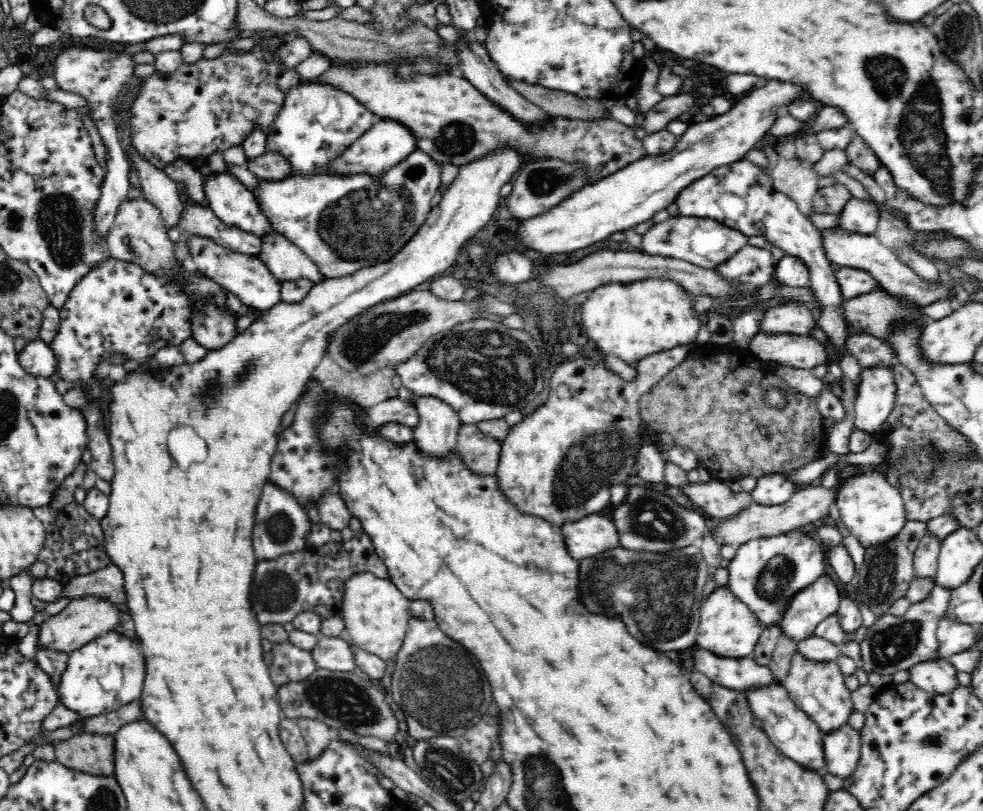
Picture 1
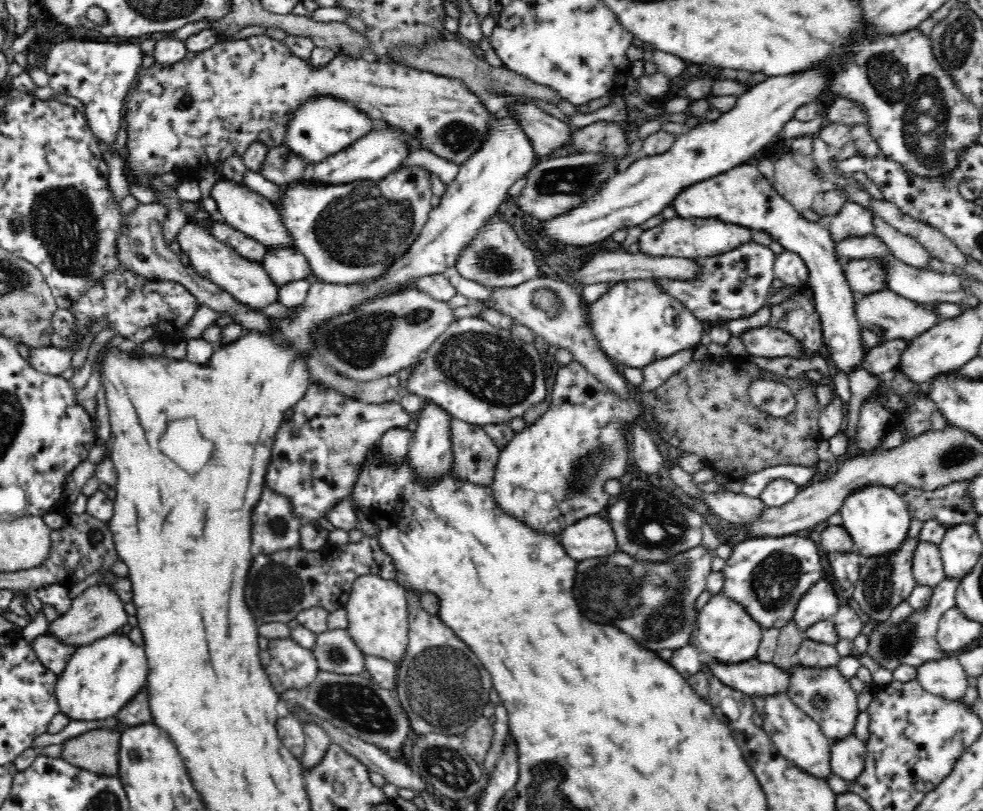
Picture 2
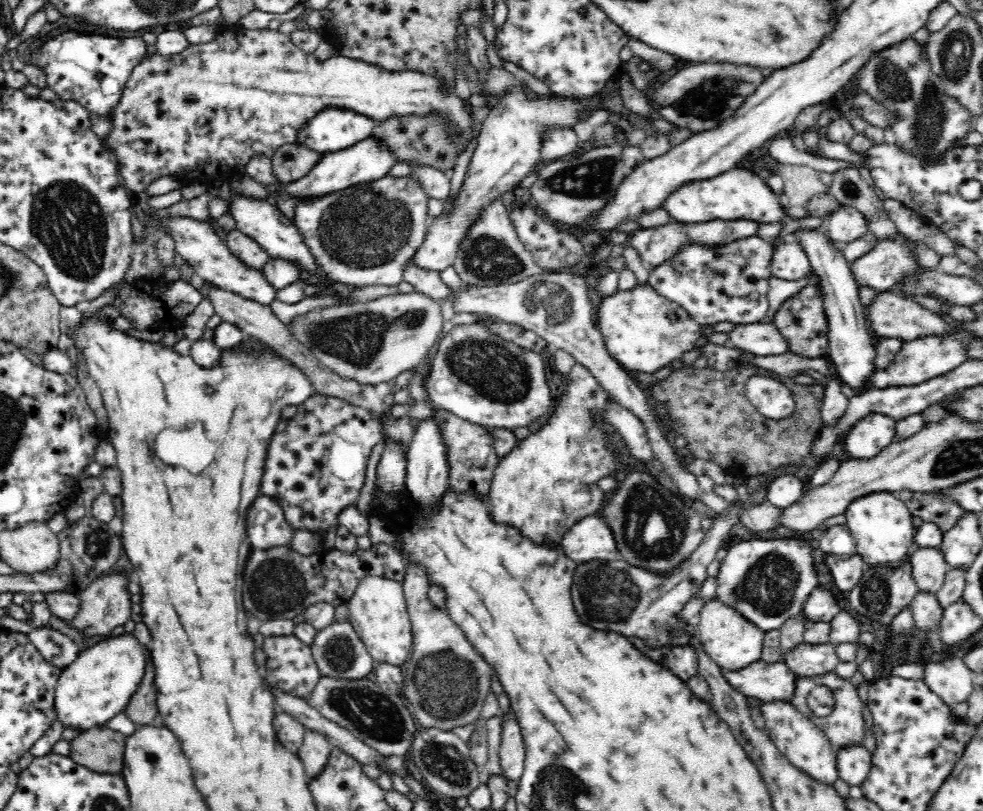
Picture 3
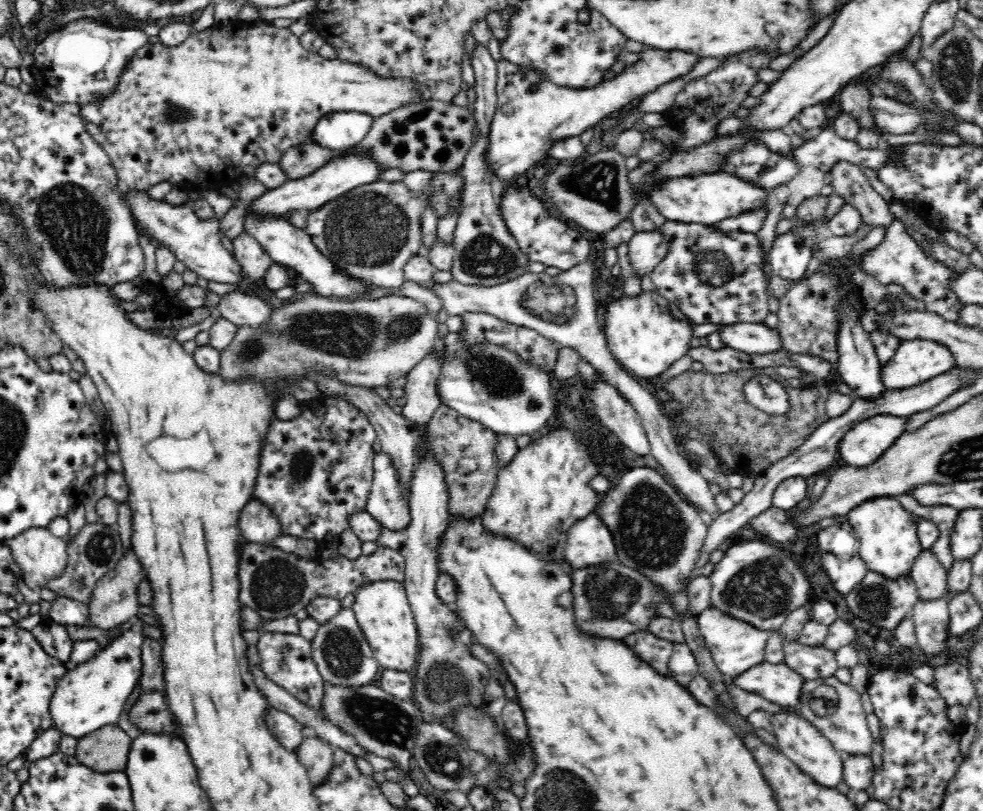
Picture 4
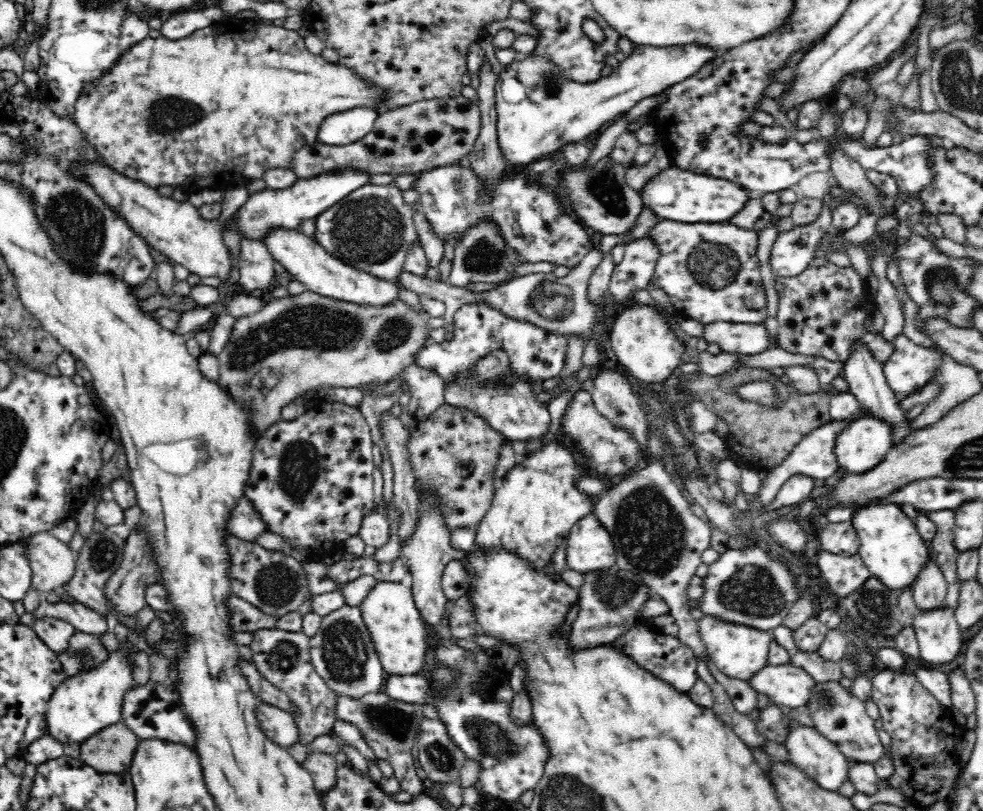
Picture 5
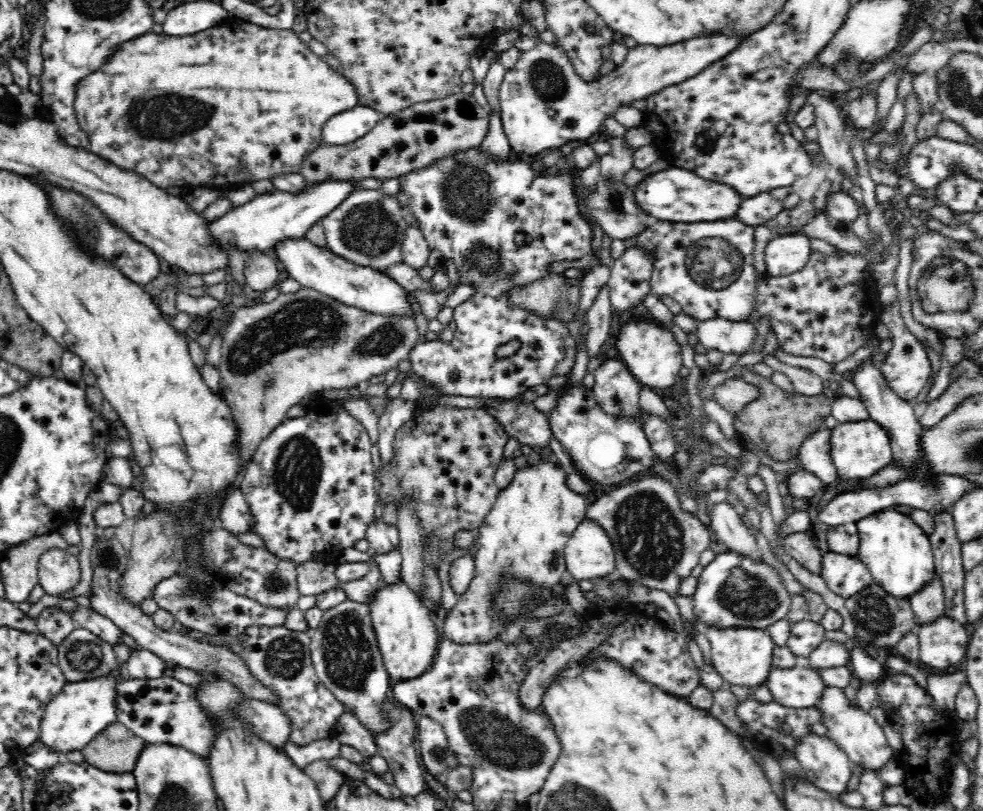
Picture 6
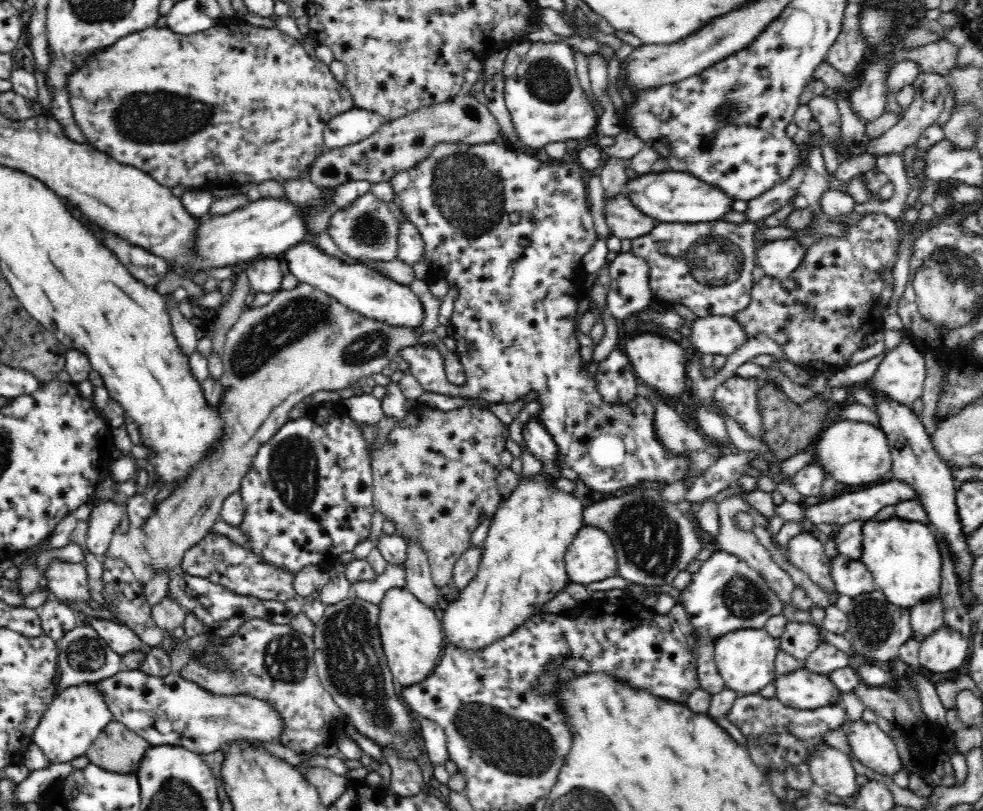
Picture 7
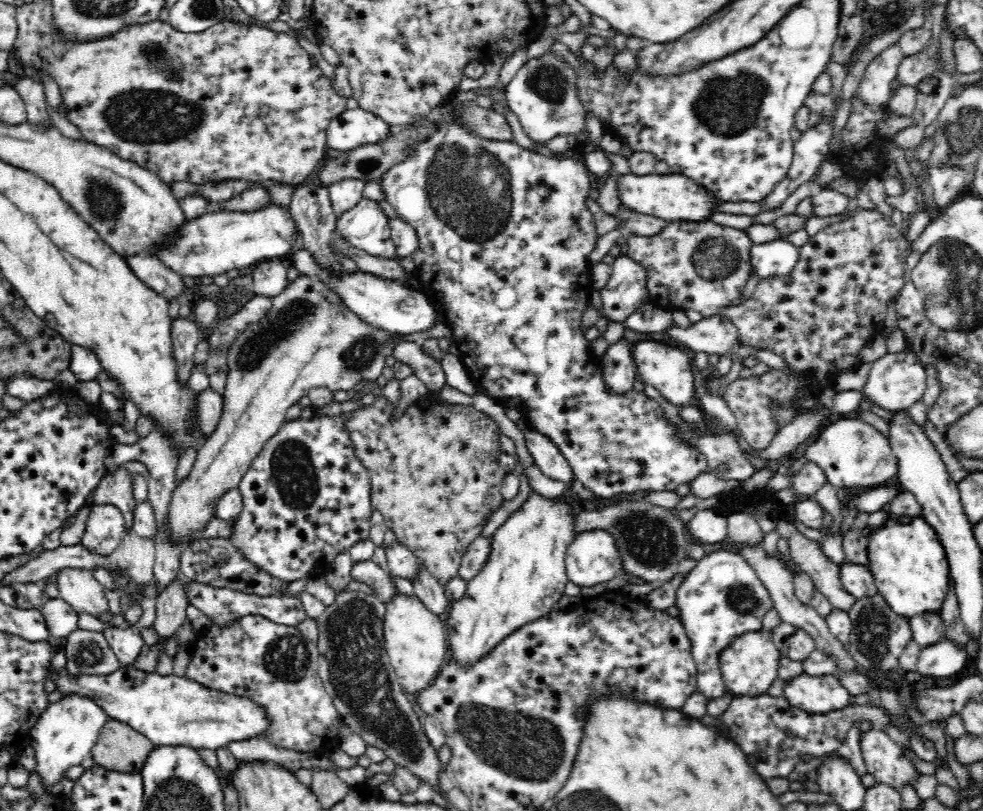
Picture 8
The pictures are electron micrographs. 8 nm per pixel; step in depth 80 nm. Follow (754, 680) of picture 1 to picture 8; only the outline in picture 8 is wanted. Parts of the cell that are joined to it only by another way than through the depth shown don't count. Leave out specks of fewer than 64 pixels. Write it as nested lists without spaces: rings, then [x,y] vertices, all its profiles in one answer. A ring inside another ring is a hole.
[[[805,672],[785,681],[783,697],[792,706],[798,707],[806,712],[828,712],[838,710],[850,705],[851,695],[840,685],[835,675],[812,676]]]

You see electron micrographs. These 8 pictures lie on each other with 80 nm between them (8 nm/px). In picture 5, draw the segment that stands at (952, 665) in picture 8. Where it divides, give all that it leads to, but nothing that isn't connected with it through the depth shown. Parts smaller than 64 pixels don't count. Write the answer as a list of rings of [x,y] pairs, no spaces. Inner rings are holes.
[[[942,607],[919,610],[913,628],[919,644],[919,658],[932,664],[948,664],[962,648],[962,631],[955,622],[954,610]]]

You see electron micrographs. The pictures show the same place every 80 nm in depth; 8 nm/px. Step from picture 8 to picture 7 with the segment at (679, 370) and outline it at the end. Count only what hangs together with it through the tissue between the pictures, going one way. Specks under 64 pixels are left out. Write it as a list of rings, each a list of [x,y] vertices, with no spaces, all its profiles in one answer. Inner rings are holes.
[[[633,332],[629,334],[624,344],[624,353],[632,365],[634,374],[651,389],[658,389],[668,396],[678,396],[684,392],[686,380],[686,364],[691,357],[688,356],[685,346],[655,332]]]

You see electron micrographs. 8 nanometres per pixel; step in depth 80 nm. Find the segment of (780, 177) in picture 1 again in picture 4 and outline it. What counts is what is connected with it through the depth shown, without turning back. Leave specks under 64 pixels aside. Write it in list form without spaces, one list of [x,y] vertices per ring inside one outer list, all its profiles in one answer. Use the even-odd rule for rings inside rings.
[[[808,164],[798,166],[798,172],[785,184],[790,194],[785,201],[786,204],[782,204],[782,208],[797,208],[804,200],[814,195],[821,195],[821,189],[825,185],[824,174],[825,172],[820,168]]]

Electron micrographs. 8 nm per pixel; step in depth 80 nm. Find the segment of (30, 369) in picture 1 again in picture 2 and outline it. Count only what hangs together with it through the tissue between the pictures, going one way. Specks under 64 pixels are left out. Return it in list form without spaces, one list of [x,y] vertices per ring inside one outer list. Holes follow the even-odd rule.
[[[52,346],[30,348],[26,362],[38,372],[59,375],[66,368],[72,367],[71,360],[75,350],[72,346],[70,350],[62,350]]]

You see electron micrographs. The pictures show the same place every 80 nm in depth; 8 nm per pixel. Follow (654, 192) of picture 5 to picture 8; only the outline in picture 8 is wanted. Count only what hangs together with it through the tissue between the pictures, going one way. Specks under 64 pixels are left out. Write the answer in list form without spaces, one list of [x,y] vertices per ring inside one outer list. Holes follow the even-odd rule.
[[[630,173],[619,178],[619,195],[624,206],[642,215],[660,217],[666,222],[707,221],[718,213],[718,206],[724,201],[716,199],[707,188],[696,184],[691,178],[678,173],[648,174],[638,176]]]

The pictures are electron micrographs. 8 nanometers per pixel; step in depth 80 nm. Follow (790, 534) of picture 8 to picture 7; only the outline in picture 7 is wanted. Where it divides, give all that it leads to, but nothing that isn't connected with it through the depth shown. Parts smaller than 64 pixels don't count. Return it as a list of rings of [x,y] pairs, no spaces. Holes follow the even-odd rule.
[[[801,532],[788,541],[787,554],[793,565],[806,573],[813,583],[824,591],[835,592],[830,575],[830,560],[822,542],[811,532]]]

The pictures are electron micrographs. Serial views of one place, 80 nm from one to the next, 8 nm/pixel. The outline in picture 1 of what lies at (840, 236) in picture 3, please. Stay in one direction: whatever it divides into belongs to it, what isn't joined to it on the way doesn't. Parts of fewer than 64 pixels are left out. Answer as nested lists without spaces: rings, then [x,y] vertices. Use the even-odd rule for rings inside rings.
[[[853,197],[840,213],[839,226],[850,232],[873,235],[881,218],[882,210],[879,204]]]

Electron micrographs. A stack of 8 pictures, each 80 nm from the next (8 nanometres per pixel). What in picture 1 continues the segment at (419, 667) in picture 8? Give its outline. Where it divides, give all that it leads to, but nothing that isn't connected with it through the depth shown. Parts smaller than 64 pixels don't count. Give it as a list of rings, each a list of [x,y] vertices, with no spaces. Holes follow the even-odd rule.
[[[370,572],[354,574],[346,580],[341,600],[340,616],[344,620],[344,633],[360,648],[382,660],[392,660],[402,646],[411,620],[409,604],[410,600],[390,580],[380,579]]]

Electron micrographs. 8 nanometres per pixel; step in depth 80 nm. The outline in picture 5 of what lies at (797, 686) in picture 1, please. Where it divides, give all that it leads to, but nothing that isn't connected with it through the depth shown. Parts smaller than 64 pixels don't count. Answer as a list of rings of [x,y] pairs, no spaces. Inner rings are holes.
[[[829,681],[816,683],[811,693],[811,698],[805,705],[805,711],[810,716],[813,726],[818,729],[828,740],[831,740],[844,753],[850,761],[874,763],[878,758],[887,754],[886,740],[881,732],[874,728],[874,719],[866,713],[864,701],[859,700],[839,682]],[[830,693],[834,697],[832,708],[820,709],[818,700],[824,699],[825,694]]]

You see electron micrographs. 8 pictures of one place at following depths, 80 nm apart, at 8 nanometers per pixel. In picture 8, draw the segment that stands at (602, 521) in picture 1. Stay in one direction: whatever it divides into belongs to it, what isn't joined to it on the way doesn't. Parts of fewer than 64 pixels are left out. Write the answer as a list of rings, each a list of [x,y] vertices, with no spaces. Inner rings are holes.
[[[600,529],[584,530],[567,549],[568,581],[579,587],[593,587],[612,580],[623,570],[614,537]]]

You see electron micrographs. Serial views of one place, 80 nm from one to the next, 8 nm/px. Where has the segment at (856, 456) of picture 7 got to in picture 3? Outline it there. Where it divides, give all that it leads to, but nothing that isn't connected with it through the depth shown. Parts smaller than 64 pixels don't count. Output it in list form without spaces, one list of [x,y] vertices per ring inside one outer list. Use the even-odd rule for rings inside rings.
[[[870,412],[860,418],[842,440],[852,459],[872,458],[892,442],[896,428],[894,419],[882,413]]]

